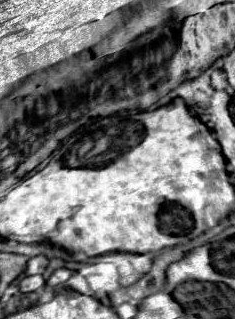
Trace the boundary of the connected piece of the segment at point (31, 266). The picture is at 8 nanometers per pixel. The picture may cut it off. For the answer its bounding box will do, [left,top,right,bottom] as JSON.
[26,256,48,274]

